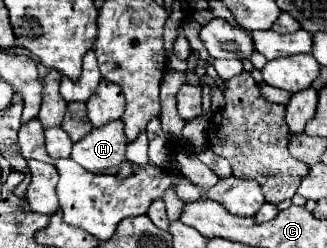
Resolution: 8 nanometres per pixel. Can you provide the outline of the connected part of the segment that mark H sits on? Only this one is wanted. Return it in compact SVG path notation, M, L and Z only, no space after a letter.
M121 120L93 128L85 138L73 144L71 160L93 174L115 174L125 160L125 132Z

